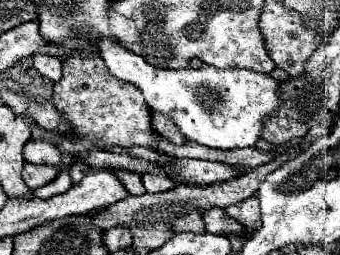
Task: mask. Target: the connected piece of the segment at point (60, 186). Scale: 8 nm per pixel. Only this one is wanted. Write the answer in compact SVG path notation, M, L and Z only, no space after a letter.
M62 170L48 186L42 186L42 188L38 188L33 193L38 198L50 198L50 196L56 196L56 194L66 192L70 186L72 186L70 174L68 174L68 170Z

